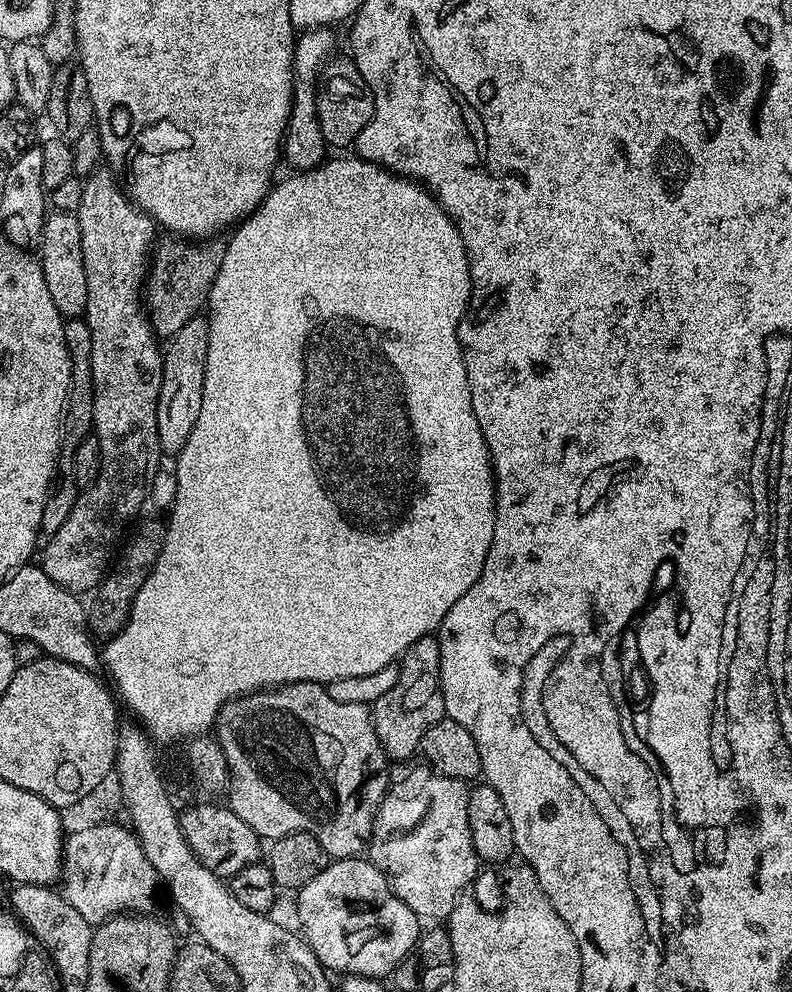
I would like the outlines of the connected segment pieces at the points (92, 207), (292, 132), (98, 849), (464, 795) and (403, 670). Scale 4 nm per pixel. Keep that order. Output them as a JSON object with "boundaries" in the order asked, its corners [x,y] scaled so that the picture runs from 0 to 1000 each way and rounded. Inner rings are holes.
{"boundaries":[[[[130,172],[131,173],[121,173],[112,181],[107,180],[105,182],[104,204],[96,209],[93,215],[98,220],[98,232],[104,232],[104,264],[109,268],[109,296],[111,299],[109,300],[109,313],[106,314],[105,322],[110,323],[114,329],[116,384],[119,385],[119,421],[116,422],[116,429],[119,438],[126,447],[126,479],[121,481],[121,485],[119,485],[117,488],[110,489],[110,491],[102,495],[106,496],[102,500],[100,497],[100,499],[92,503],[91,513],[83,522],[83,526],[78,526],[78,530],[73,530],[73,534],[59,541],[61,549],[56,552],[56,566],[53,566],[57,579],[63,583],[68,583],[68,587],[73,587],[73,591],[78,591],[83,595],[97,599],[107,599],[106,597],[111,596],[115,598],[117,594],[131,585],[139,570],[143,568],[144,557],[148,555],[149,549],[154,544],[154,540],[152,542],[152,531],[155,530],[157,524],[164,523],[165,520],[181,510],[182,503],[187,500],[187,491],[192,488],[192,479],[196,478],[197,471],[201,470],[202,464],[205,465],[202,447],[199,446],[197,410],[199,409],[199,393],[205,389],[205,365],[207,364],[207,357],[203,348],[197,348],[197,346],[199,346],[199,340],[197,336],[193,335],[191,327],[187,326],[184,307],[179,301],[179,291],[189,265],[189,251],[198,241],[197,234],[199,235],[199,227],[191,218],[186,218],[178,210],[172,209],[172,207],[163,202],[160,193],[154,189],[153,182],[148,180],[140,172]]],[[[414,26],[380,31],[374,37],[374,48],[369,51],[369,106],[359,128],[356,157],[360,162],[364,160],[364,165],[369,168],[365,170],[374,173],[389,173],[408,165],[412,160],[412,146],[402,127],[399,87],[404,70],[420,55],[419,47],[424,44],[424,36],[419,32],[420,29]]],[[[117,829],[98,835],[96,840],[85,840],[81,848],[81,867],[76,870],[74,890],[81,891],[78,902],[104,925],[109,925],[112,933],[125,933],[140,923],[150,923],[163,917],[187,917],[192,911],[192,902],[199,895],[199,884],[194,873],[189,873],[189,865],[179,857],[176,847],[163,834],[152,831],[131,831]]],[[[544,776],[518,782],[513,788],[491,793],[470,830],[470,846],[462,856],[463,862],[494,887],[500,903],[537,928],[564,928],[576,908],[587,902],[604,880],[604,864],[591,828],[591,795],[587,787],[563,784]]],[[[549,640],[528,643],[511,655],[508,664],[504,666],[505,678],[503,688],[489,700],[482,700],[475,709],[468,711],[470,731],[477,740],[477,748],[485,753],[485,761],[491,767],[511,766],[530,758],[533,740],[548,732],[548,728],[562,725],[561,705],[556,695],[556,646]]]]}

